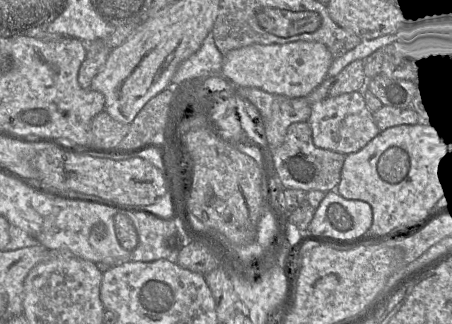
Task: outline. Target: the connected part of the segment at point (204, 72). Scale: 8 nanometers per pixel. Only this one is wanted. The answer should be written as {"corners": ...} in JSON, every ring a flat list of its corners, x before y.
{"corners":[[209,32,201,47,177,68,170,86,186,83,191,78,221,74,223,55,217,49,213,33]]}

